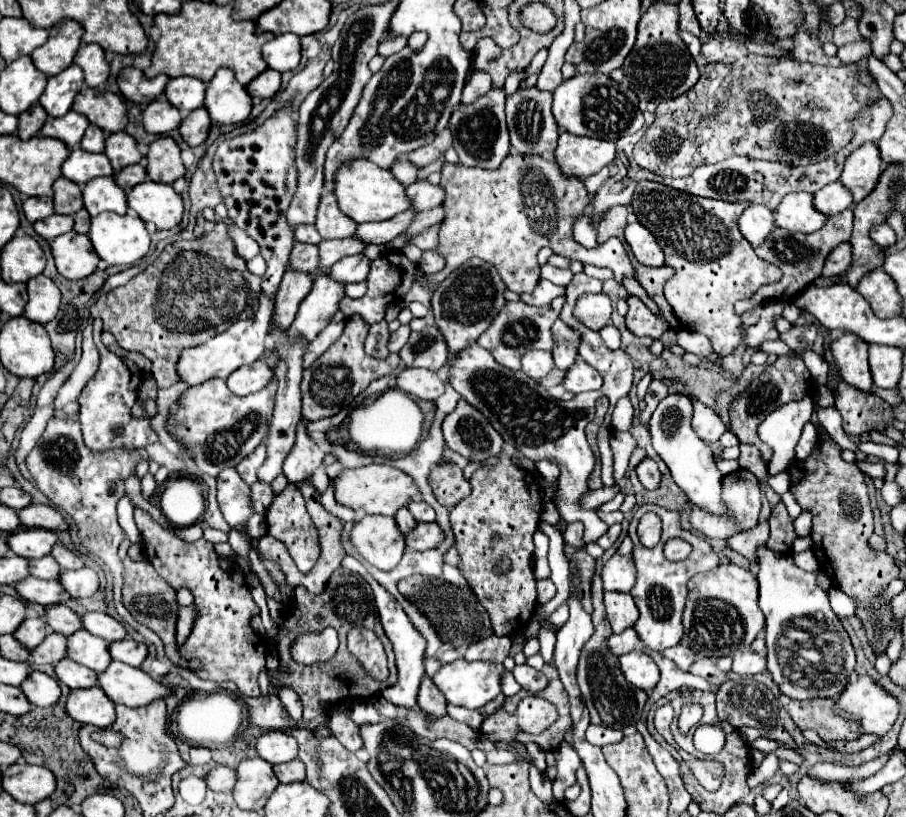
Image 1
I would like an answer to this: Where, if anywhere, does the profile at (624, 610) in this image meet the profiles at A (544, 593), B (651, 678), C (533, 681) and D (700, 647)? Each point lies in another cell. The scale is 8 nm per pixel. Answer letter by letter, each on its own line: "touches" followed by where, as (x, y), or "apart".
A: apart
B: apart
C: apart
D: apart

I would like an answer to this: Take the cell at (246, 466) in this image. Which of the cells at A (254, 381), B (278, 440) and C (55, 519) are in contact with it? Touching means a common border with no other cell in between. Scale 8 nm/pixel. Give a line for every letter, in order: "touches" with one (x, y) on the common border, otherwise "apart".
A: apart
B: touches (263, 460)
C: apart

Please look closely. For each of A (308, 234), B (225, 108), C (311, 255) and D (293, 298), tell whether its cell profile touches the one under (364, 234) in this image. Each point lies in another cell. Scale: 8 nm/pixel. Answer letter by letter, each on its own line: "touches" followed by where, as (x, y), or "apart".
A: apart
B: apart
C: apart
D: apart

